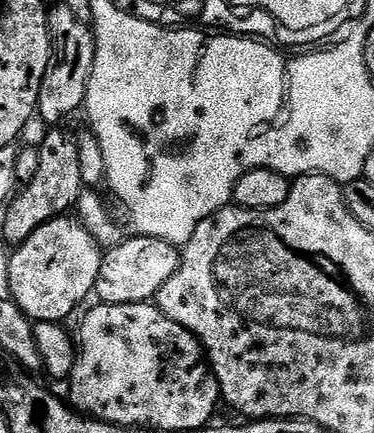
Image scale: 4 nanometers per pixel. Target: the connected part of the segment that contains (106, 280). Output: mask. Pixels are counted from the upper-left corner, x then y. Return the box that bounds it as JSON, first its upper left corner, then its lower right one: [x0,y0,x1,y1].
[93,235,181,304]

